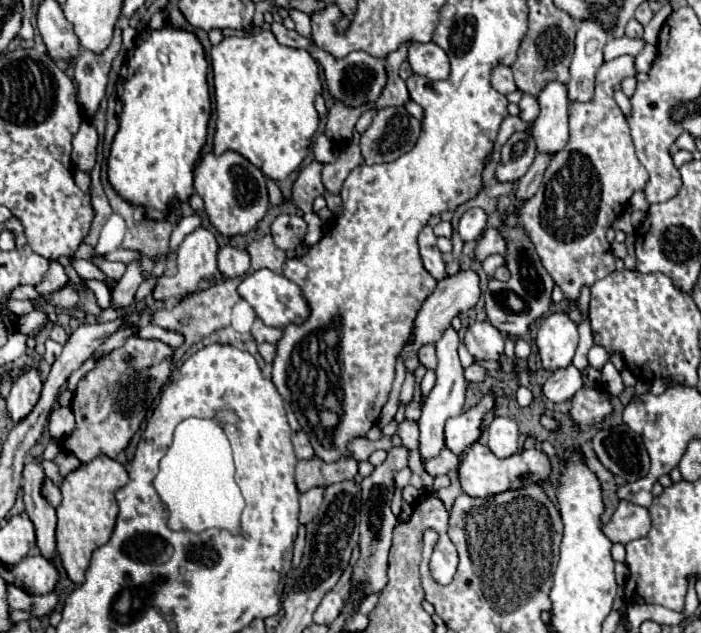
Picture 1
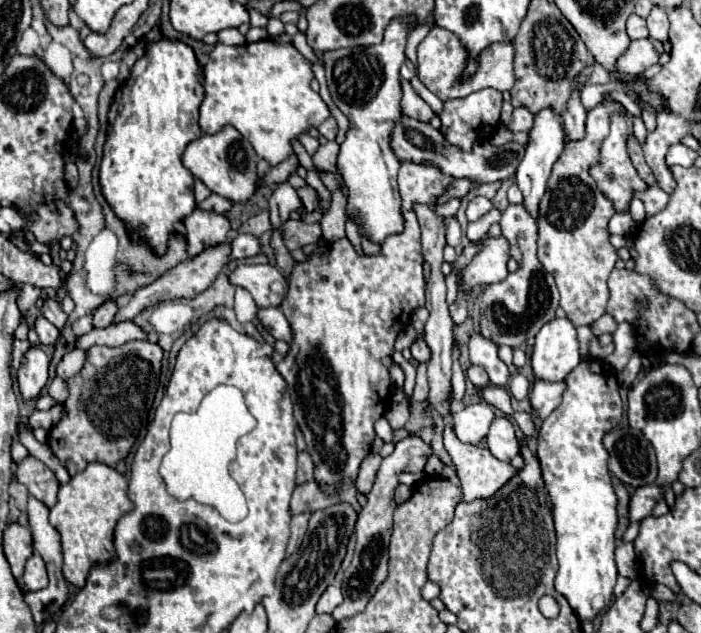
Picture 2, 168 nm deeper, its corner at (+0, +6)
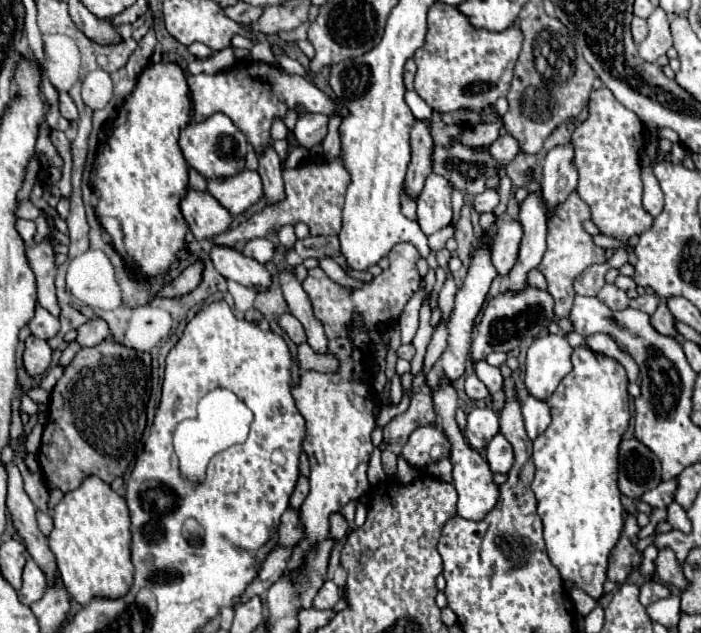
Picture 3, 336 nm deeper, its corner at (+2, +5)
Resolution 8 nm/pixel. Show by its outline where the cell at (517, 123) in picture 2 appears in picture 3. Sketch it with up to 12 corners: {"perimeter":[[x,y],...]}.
{"perimeter":[[508,133],[490,145],[498,175],[504,177],[506,165],[518,155],[520,147]]}

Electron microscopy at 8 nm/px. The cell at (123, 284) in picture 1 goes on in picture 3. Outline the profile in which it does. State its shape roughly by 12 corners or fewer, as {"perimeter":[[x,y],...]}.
{"perimeter":[[92,319],[76,329],[80,347],[94,347],[108,339],[106,321]]}

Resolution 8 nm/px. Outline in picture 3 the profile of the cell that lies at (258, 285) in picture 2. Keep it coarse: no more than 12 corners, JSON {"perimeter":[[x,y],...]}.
{"perimeter":[[212,243],[216,271],[264,291],[270,271],[240,251]]}

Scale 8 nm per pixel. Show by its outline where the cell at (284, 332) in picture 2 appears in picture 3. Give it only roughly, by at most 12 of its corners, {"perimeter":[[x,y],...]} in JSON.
{"perimeter":[[290,315],[280,317],[280,325],[286,329],[294,343],[304,343],[302,323]]}

